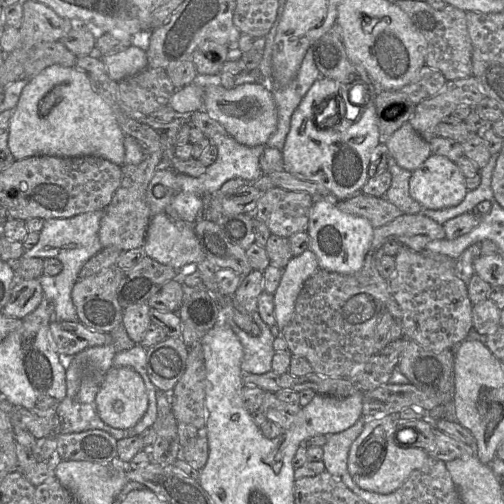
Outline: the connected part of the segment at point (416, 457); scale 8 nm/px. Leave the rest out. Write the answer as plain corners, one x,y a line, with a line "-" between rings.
388,414
365,423
361,434
352,443
348,455
348,471
358,487
378,494
389,494
399,489
411,473
420,469
428,453
417,447
401,447
395,441
397,414

